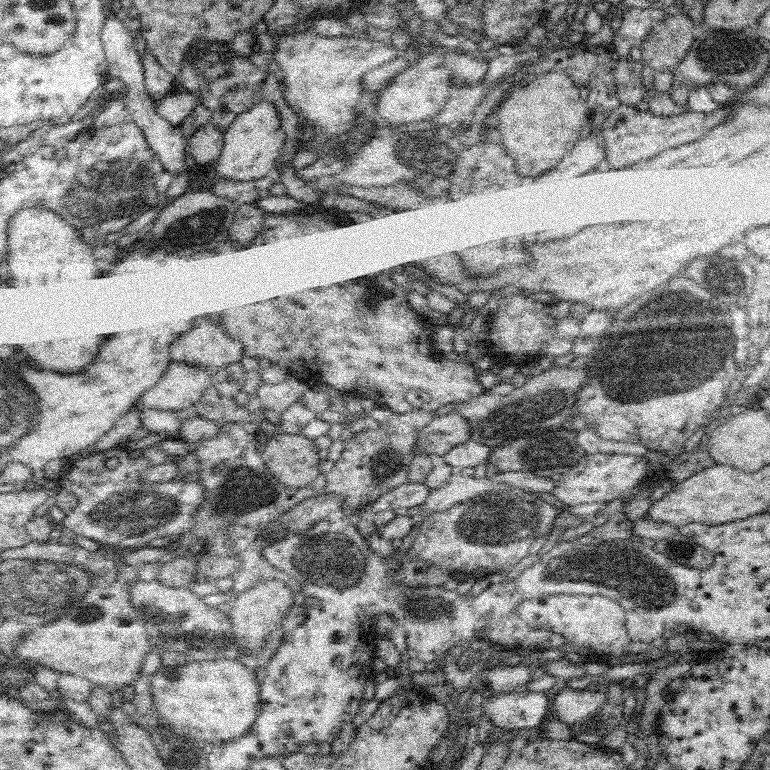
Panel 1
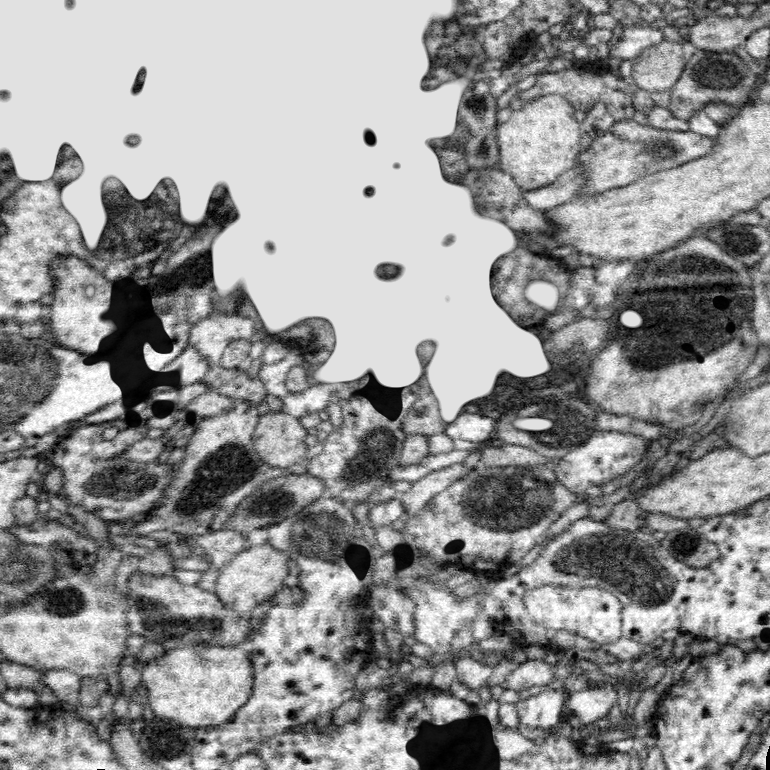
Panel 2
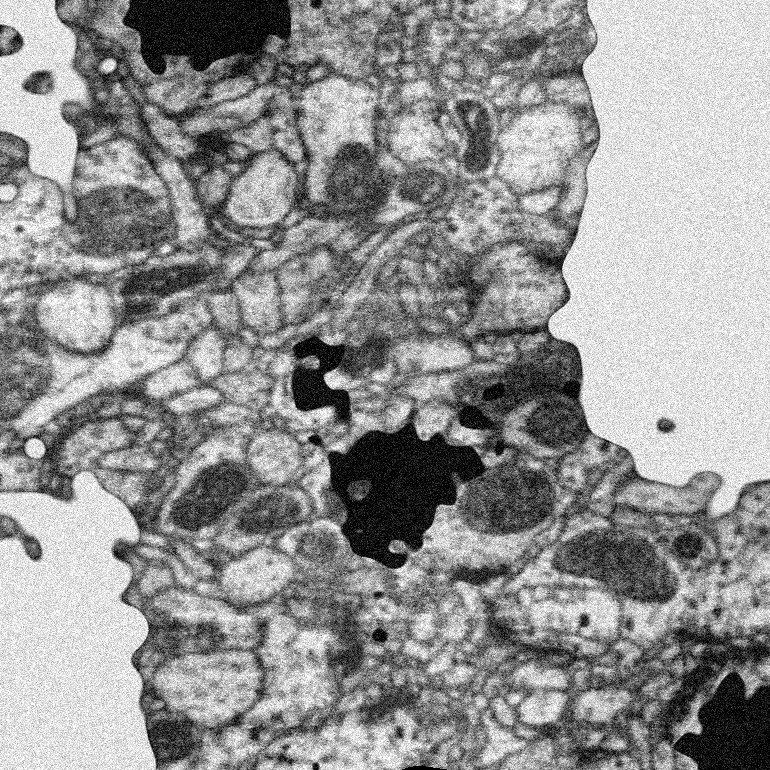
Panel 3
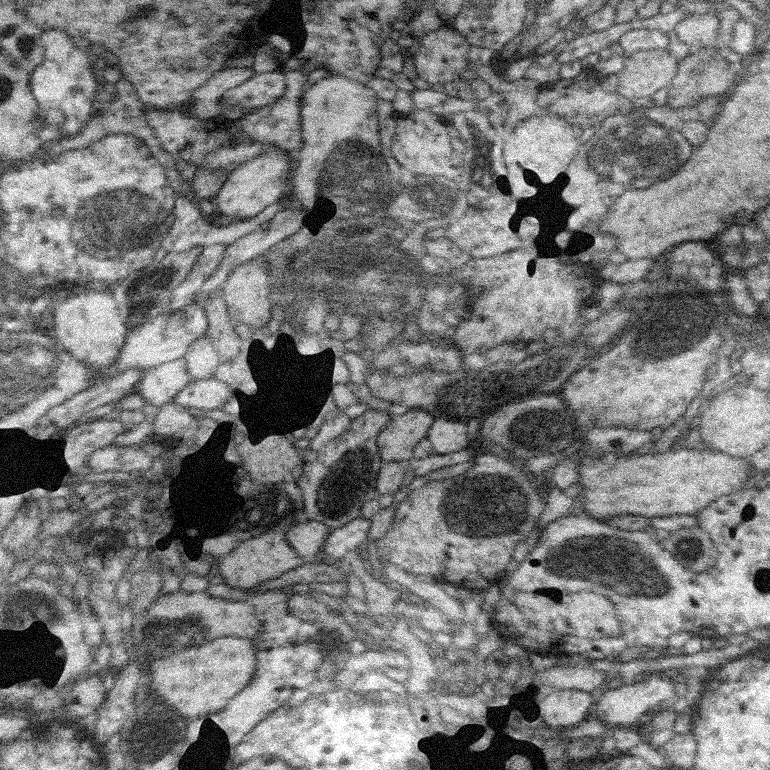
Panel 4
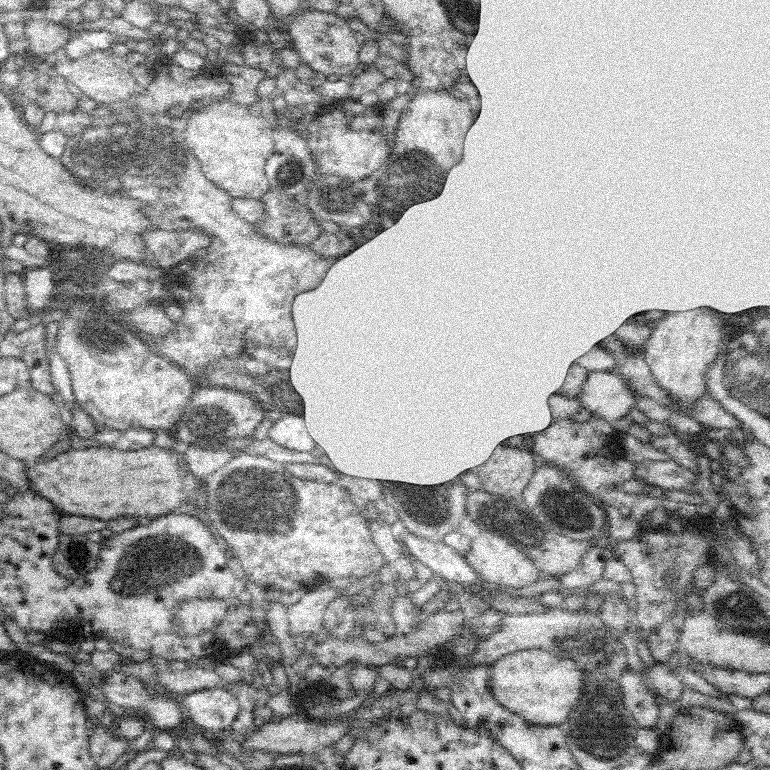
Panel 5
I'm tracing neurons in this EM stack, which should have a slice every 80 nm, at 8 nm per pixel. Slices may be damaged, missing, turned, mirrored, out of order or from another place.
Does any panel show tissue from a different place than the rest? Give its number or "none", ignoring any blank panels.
none

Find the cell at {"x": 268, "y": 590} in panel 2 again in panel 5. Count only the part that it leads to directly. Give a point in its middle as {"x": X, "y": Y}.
{"x": 493, "y": 560}

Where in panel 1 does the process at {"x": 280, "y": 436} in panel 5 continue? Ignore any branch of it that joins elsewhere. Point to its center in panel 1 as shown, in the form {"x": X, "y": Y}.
{"x": 472, "y": 453}

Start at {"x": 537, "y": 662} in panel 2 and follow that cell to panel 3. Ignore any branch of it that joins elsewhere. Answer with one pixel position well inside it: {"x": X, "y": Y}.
{"x": 528, "y": 676}

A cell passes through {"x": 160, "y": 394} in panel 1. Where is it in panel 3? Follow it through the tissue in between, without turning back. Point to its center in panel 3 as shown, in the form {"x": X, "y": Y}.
{"x": 182, "y": 376}

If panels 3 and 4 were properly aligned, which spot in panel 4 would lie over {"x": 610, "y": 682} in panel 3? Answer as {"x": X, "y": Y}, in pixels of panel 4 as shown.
{"x": 625, "y": 680}

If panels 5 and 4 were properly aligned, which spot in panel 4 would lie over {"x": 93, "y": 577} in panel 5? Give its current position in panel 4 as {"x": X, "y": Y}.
{"x": 678, "y": 576}

